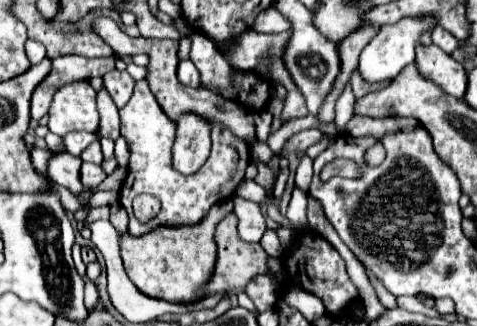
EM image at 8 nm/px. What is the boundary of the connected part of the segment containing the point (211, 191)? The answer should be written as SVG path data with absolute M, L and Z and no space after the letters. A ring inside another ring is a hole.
M141 80L135 84L135 92L133 98L119 110L121 114L121 134L127 138L129 142L129 150L131 150L131 162L129 162L129 174L123 182L123 200L121 204L125 206L127 214L129 214L129 232L139 236L151 228L157 228L161 224L173 224L173 226L191 226L197 224L205 218L205 214L209 212L209 208L225 198L233 196L233 184L237 188L237 184L243 180L245 176L245 168L251 162L251 150L249 144L241 138L237 138L229 128L225 128L223 124L213 124L213 148L211 154L207 158L207 162L191 176L183 176L181 172L177 172L173 168L173 156L171 156L171 148L173 148L173 140L175 140L175 124L173 120L167 118L167 114L161 110L159 102L155 100L153 92L149 90L147 80ZM147 192L147 194L155 194L161 200L161 210L159 214L151 220L141 224L131 210L131 202L137 194Z

